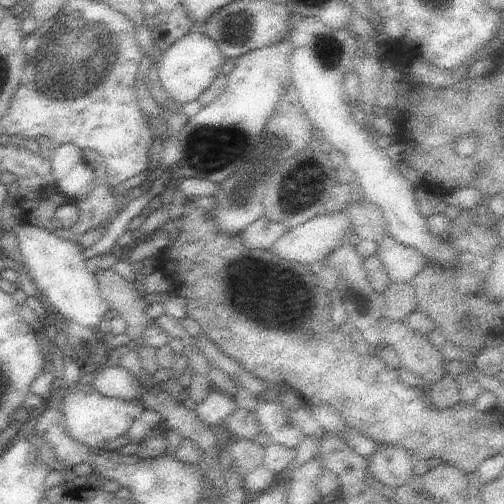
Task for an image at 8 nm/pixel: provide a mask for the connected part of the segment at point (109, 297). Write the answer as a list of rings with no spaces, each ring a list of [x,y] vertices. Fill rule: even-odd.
[[[113,269],[101,270],[94,274],[101,298],[108,308],[114,310],[117,315],[125,319],[127,324],[127,338],[131,342],[139,342],[145,328],[152,324],[145,310],[147,304],[144,302],[137,280],[126,280]]]

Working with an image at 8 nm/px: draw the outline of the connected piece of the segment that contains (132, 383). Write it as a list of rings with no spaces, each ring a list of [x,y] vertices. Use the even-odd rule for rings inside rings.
[[[94,363],[85,364],[93,373],[91,386],[103,396],[121,398],[121,400],[140,400],[143,388],[127,369],[120,365],[103,366],[94,370]]]

